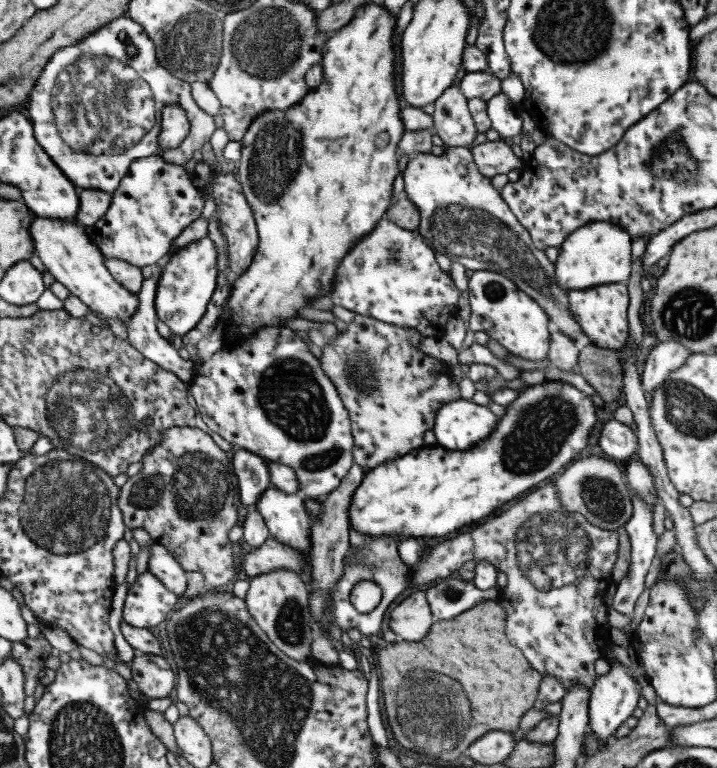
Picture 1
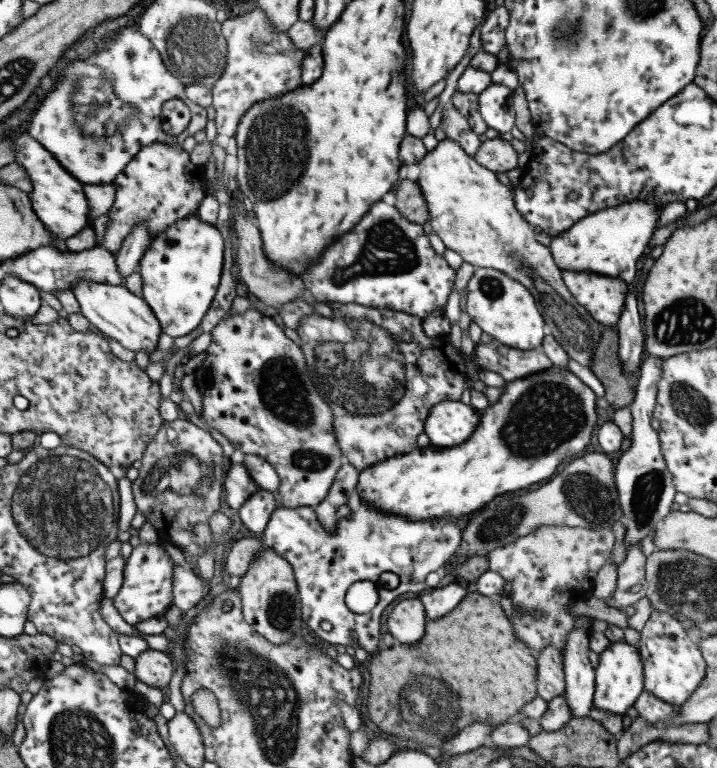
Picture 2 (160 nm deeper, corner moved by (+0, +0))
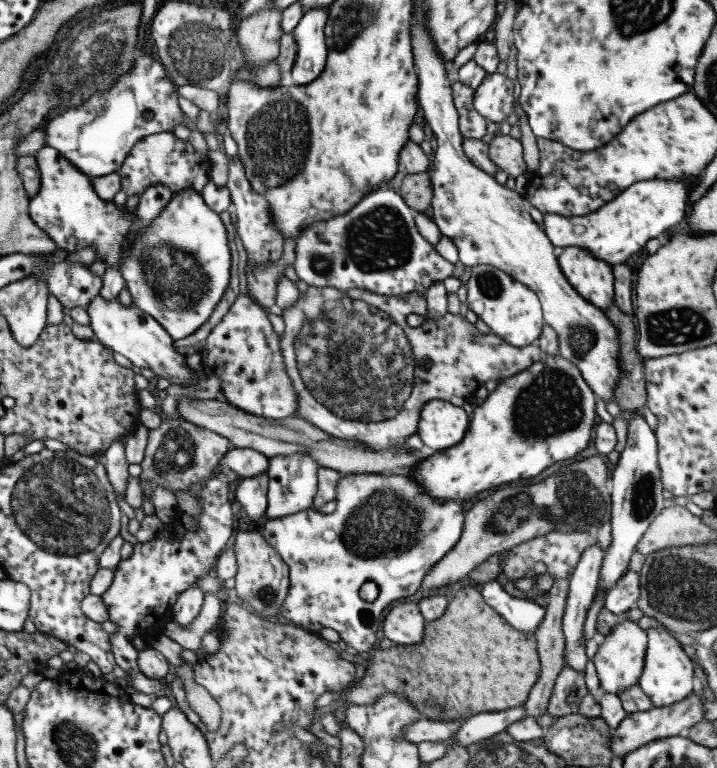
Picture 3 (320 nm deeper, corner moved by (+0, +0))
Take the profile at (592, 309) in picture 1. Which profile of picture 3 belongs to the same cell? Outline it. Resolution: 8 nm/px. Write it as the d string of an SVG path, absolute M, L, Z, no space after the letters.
M563 247L556 255L559 268L567 283L592 306L601 312L613 304L613 275L610 266L595 258L587 249Z

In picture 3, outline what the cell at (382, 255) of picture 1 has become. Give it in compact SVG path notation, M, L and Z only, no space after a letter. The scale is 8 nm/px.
M385 187L367 193L361 202L357 202L357 206L341 216L315 221L305 227L295 241L292 266L297 278L307 286L333 287L340 293L357 288L385 297L400 297L403 294L425 296L433 282L443 282L453 270L453 265L441 258L433 245L417 232L413 210L405 204L400 194Z

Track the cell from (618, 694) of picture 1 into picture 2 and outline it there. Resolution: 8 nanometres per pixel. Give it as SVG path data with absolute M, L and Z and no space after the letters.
M624 640L610 642L598 654L598 664L594 668L592 704L603 712L621 716L630 706L633 706L635 699L644 689L642 682L643 671L638 648Z

